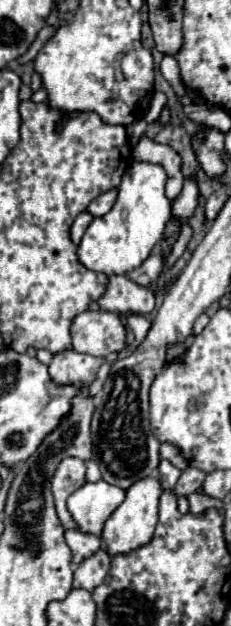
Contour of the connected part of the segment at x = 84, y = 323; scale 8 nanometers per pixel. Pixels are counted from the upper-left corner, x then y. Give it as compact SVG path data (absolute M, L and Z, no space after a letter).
M84 311L72 321L72 347L78 353L106 357L126 347L126 327L110 311Z

